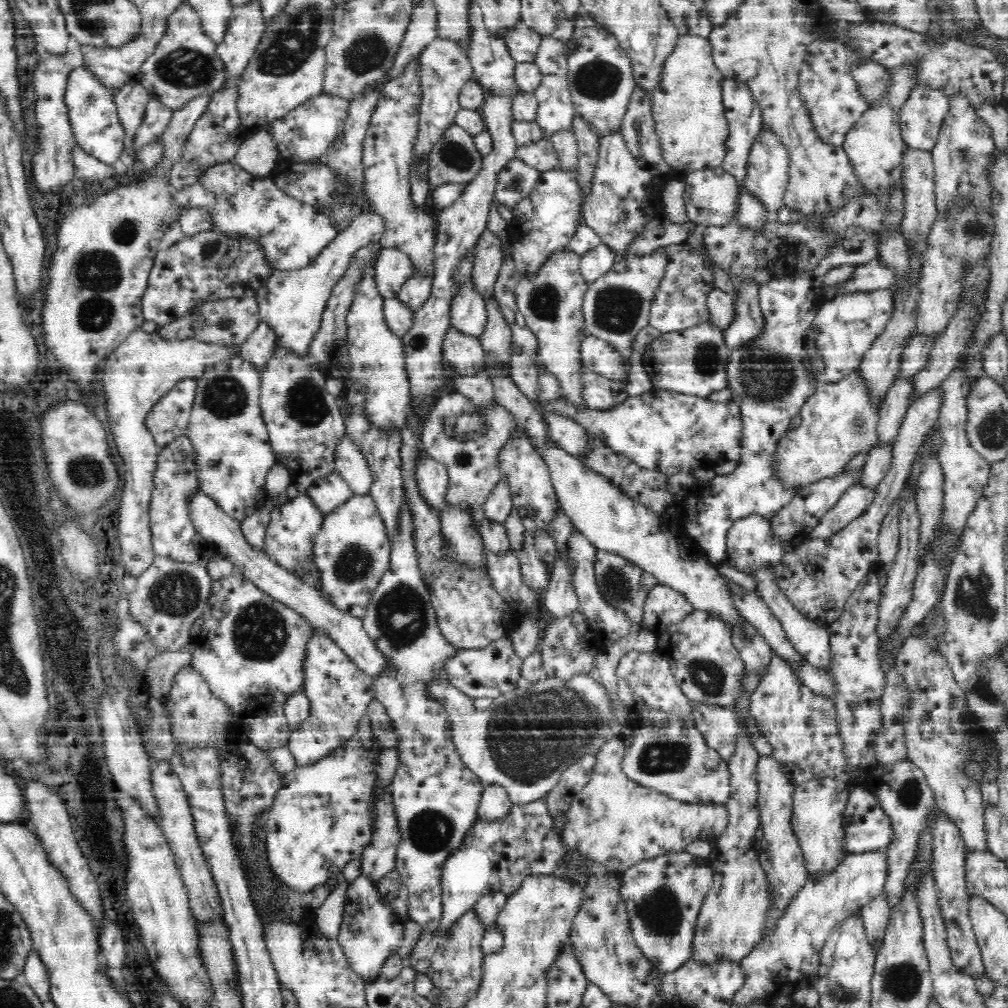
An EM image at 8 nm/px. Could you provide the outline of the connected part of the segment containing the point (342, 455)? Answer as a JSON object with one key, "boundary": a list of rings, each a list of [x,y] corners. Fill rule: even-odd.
{"boundary":[[[344,436],[344,440],[340,442],[340,446],[336,450],[335,473],[348,484],[353,496],[370,496],[374,480],[364,456],[358,453],[347,436]]]}

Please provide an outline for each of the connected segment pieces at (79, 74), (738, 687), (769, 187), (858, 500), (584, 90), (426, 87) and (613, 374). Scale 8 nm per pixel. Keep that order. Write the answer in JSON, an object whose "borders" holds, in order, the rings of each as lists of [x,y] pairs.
{"borders":[[[[82,65],[72,72],[68,82],[68,92],[66,92],[66,105],[72,130],[80,148],[86,154],[108,165],[119,159],[124,152],[125,130],[117,112],[116,91],[114,85],[106,85],[98,75],[94,74],[94,71]]],[[[695,610],[679,624],[657,634],[656,653],[668,659],[670,668],[688,698],[704,706],[734,707],[748,696],[748,673],[732,638],[732,627],[705,612]]],[[[764,128],[750,149],[745,175],[741,178],[741,189],[743,194],[757,200],[767,218],[775,218],[776,212],[784,208],[783,198],[789,183],[789,162],[788,149],[772,131]]],[[[852,486],[834,508],[820,520],[820,524],[811,533],[811,539],[828,538],[848,527],[876,503],[878,492],[878,487]]],[[[588,17],[575,20],[574,37],[566,43],[568,49],[568,80],[576,117],[586,123],[597,140],[621,132],[624,118],[636,90],[628,54],[605,28],[596,27]]],[[[438,36],[423,52],[419,55],[422,61],[420,79],[422,79],[422,104],[421,120],[418,130],[418,140],[414,146],[415,155],[423,155],[430,152],[433,142],[442,138],[450,126],[457,125],[456,118],[462,109],[460,104],[460,93],[466,83],[472,79],[472,61],[457,40]]],[[[587,334],[581,342],[580,352],[589,372],[612,380],[622,380],[627,375],[627,367],[621,364],[619,356],[605,340]]]]}

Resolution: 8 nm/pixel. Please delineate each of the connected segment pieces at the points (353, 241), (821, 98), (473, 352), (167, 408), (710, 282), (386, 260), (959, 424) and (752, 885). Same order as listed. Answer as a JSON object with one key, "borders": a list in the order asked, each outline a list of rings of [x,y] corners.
{"borders":[[[[372,210],[360,212],[350,219],[349,225],[341,230],[335,242],[320,256],[319,260],[308,268],[302,270],[280,271],[276,270],[268,284],[256,294],[259,304],[260,318],[267,320],[278,335],[280,345],[288,345],[306,356],[308,345],[312,337],[318,332],[321,316],[327,300],[332,294],[334,286],[344,276],[349,268],[352,258],[360,248],[370,244],[380,243],[384,232],[388,230],[388,219]]],[[[815,41],[808,46],[804,64],[800,67],[800,96],[808,111],[807,116],[814,129],[813,133],[817,140],[826,146],[842,147],[846,134],[856,127],[869,108],[868,99],[864,93],[860,93],[858,83],[851,75],[849,64],[854,62],[856,57],[848,53],[844,47]]],[[[451,325],[443,340],[444,360],[450,368],[466,373],[483,372],[484,349],[479,337]]],[[[197,378],[180,380],[160,398],[148,414],[146,425],[162,450],[168,449],[178,438],[187,436],[196,392]]],[[[686,241],[668,246],[664,250],[664,255],[668,258],[668,265],[650,308],[650,325],[663,333],[670,333],[690,330],[694,326],[710,323],[708,296],[717,286],[714,285],[716,272],[712,266],[709,266],[707,257],[695,252],[695,249]]],[[[383,247],[376,264],[376,285],[385,299],[397,298],[398,292],[414,272],[411,257],[396,249]]],[[[961,362],[960,366],[952,372],[952,376],[943,382],[942,387],[946,389],[946,400],[944,400],[944,406],[940,410],[937,422],[942,425],[942,439],[944,439],[938,458],[944,476],[943,510],[945,512],[945,524],[951,527],[951,531],[958,531],[958,533],[962,534],[968,514],[974,508],[976,500],[982,495],[993,473],[992,466],[988,465],[967,441],[965,433],[967,425],[965,396],[967,392],[965,392],[965,386],[963,386]]],[[[744,737],[740,738],[740,743],[736,754],[728,761],[732,796],[724,804],[729,814],[727,829],[718,837],[714,851],[709,854],[715,878],[696,920],[693,960],[703,962],[716,962],[722,958],[741,961],[748,956],[762,942],[765,912],[769,907],[756,839],[761,825],[757,781],[757,764],[761,756],[754,746],[744,741]]]]}

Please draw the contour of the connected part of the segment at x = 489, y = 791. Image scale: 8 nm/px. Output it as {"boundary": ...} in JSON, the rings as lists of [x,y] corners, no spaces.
{"boundary":[[[487,785],[477,808],[477,822],[504,822],[514,804],[508,791],[500,785]]]}

